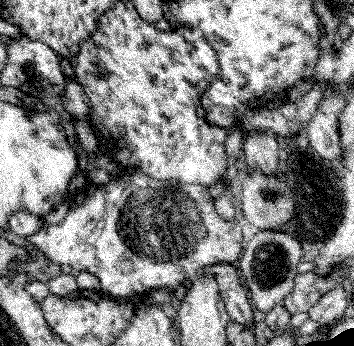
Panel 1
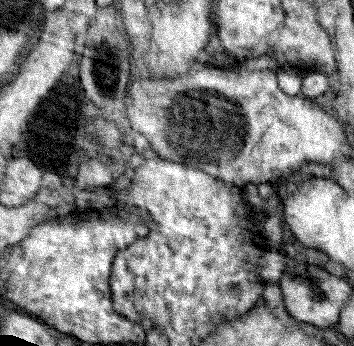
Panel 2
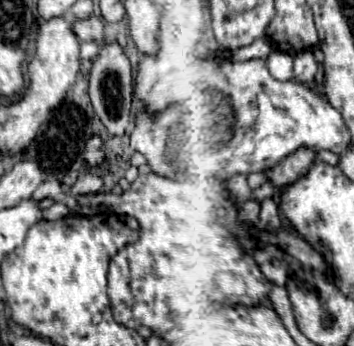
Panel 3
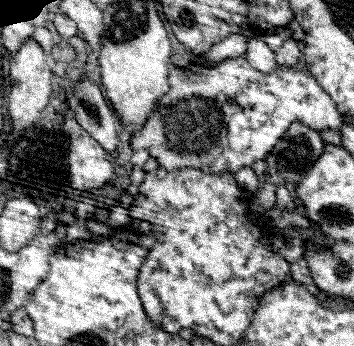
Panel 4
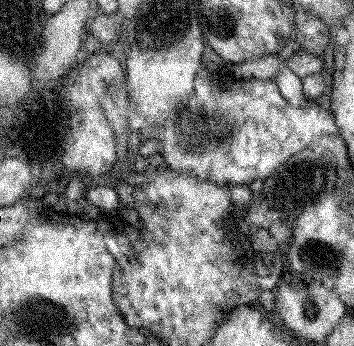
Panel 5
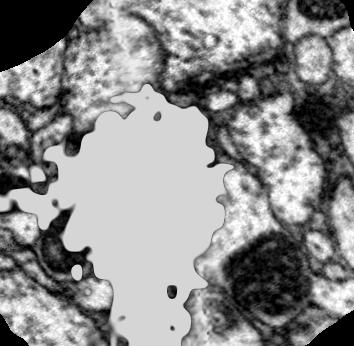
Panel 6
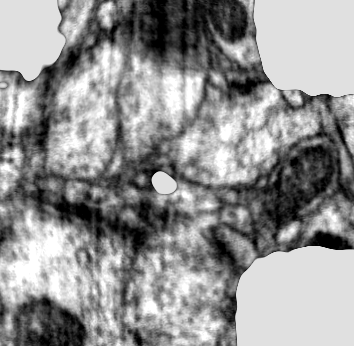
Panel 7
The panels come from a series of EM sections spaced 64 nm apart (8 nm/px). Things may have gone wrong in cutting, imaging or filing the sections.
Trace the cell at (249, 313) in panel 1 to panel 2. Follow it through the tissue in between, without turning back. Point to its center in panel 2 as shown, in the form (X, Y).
(134, 11)

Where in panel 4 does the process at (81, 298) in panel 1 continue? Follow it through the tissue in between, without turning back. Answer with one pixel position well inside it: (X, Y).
(269, 8)

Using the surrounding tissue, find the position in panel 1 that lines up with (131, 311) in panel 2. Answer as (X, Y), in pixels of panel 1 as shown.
(182, 30)

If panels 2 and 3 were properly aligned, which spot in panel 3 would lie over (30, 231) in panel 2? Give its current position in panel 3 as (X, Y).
(23, 236)

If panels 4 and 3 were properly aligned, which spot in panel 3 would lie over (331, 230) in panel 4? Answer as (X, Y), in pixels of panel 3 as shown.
(322, 271)

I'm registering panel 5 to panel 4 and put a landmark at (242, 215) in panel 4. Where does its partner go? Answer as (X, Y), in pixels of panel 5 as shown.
(229, 230)

